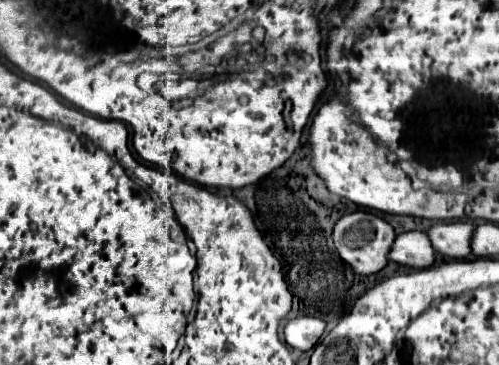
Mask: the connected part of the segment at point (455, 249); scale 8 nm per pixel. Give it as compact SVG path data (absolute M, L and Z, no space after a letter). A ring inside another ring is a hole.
M454 221L454 223L436 223L426 233L434 249L450 259L464 259L472 253L470 235L474 233L474 223Z

